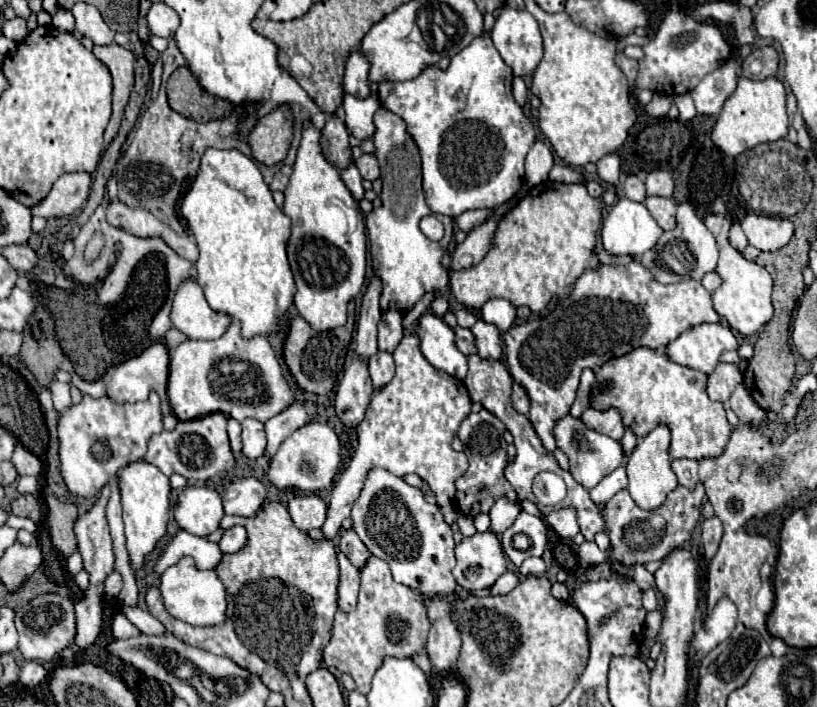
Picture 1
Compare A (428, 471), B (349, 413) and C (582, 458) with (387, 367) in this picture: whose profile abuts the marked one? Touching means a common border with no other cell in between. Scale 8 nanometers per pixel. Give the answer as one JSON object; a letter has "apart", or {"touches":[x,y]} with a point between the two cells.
{"A":{"touches":[393,375]},"B":{"touches":[370,378]},"C":"apart"}

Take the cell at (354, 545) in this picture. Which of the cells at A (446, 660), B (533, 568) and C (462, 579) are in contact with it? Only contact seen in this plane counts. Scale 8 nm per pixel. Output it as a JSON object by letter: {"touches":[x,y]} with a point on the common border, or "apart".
{"A":{"touches":[362,541]},"B":"apart","C":"apart"}

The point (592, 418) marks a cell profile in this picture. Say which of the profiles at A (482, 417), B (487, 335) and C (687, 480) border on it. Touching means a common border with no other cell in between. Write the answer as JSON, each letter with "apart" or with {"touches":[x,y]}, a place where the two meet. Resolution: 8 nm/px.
{"A":"apart","B":"apart","C":"apart"}

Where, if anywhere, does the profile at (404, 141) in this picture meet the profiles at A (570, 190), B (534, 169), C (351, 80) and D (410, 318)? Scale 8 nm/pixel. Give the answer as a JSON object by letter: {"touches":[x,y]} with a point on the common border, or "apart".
{"A":{"touches":[449,280]},"B":"apart","C":"apart","D":{"touches":[419,299]}}

